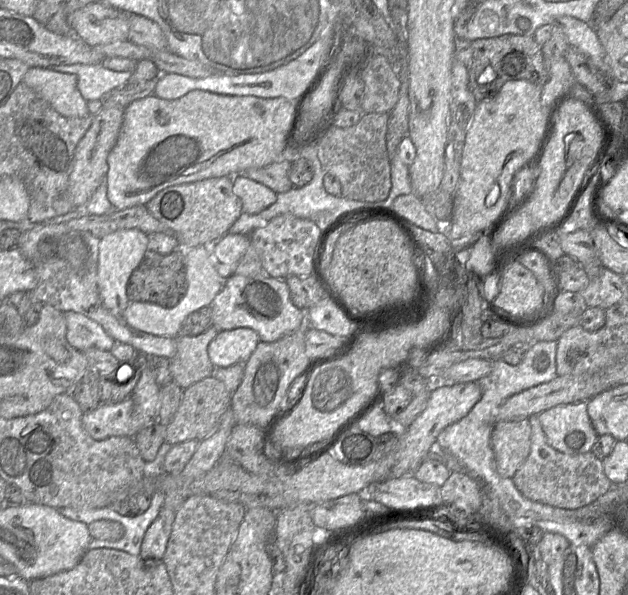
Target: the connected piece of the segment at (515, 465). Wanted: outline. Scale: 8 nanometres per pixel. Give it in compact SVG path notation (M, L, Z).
M528 419L501 421L494 424L491 434L496 469L502 477L513 478L530 453L531 425Z

